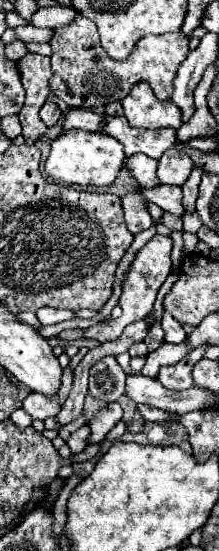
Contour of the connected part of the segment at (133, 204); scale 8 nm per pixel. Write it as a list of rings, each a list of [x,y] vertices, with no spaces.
[[[140,189],[134,193],[128,193],[122,197],[124,207],[124,219],[130,233],[138,233],[142,229],[148,229],[154,221],[146,209],[146,199],[140,195]]]

